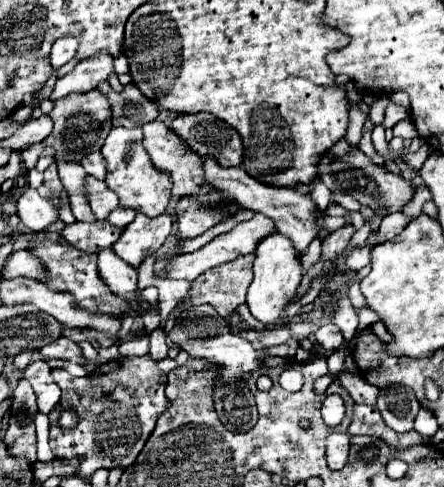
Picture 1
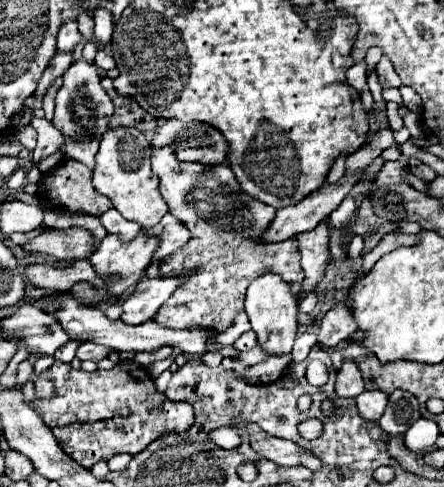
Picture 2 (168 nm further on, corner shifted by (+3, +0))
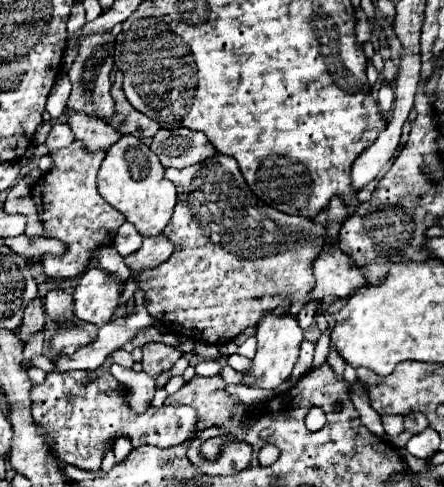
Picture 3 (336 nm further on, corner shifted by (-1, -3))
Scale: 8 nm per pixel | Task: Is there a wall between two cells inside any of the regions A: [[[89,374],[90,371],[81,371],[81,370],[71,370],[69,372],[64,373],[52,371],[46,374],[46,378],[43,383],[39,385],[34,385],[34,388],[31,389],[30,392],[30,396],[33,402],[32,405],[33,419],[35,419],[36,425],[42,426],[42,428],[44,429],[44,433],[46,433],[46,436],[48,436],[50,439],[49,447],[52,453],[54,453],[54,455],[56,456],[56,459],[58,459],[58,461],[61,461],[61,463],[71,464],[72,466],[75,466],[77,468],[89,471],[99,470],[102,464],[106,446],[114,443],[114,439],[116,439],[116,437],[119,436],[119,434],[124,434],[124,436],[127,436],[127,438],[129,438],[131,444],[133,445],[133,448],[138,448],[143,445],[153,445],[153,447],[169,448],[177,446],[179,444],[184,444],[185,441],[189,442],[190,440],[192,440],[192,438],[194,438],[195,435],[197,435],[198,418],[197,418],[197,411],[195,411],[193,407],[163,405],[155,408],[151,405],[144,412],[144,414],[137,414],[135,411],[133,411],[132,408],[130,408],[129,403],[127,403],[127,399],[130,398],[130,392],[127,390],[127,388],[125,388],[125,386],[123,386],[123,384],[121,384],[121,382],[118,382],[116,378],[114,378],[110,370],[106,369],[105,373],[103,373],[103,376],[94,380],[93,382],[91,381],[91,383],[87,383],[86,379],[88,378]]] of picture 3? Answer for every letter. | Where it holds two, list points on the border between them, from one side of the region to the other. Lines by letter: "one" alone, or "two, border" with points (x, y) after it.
A: one

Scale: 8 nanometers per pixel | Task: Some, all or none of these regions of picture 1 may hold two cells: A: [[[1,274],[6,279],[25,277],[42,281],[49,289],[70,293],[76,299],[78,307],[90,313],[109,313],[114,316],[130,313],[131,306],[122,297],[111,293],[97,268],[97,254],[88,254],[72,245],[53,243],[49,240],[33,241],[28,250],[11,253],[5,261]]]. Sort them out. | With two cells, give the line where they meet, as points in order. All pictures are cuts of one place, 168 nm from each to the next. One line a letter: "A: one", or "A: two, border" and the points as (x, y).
A: two, border (28, 250), (43, 265), (46, 277), (42, 281)

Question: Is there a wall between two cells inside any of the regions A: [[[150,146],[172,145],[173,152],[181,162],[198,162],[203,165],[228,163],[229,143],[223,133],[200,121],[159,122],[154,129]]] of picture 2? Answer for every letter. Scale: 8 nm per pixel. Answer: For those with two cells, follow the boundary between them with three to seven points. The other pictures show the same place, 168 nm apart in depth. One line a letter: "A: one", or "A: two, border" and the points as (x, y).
A: one

